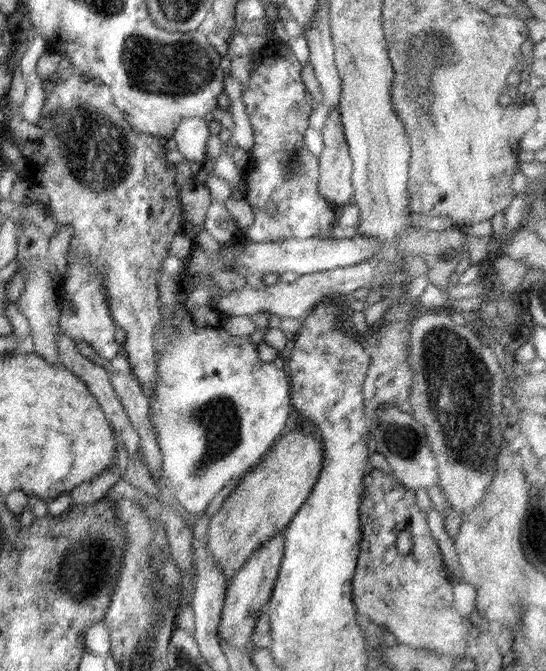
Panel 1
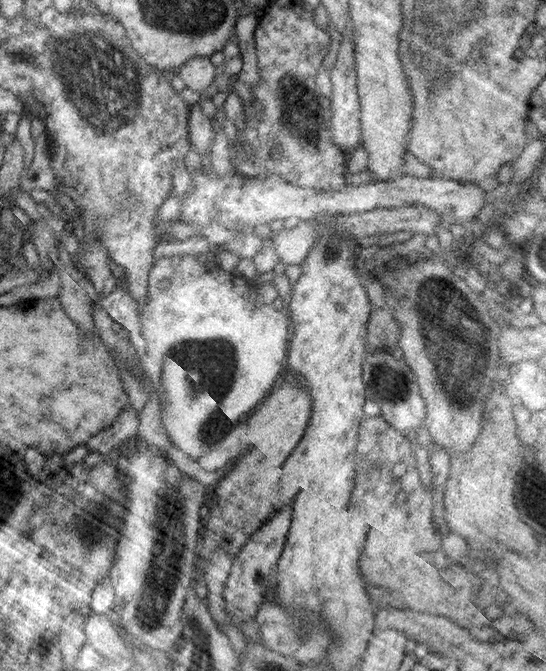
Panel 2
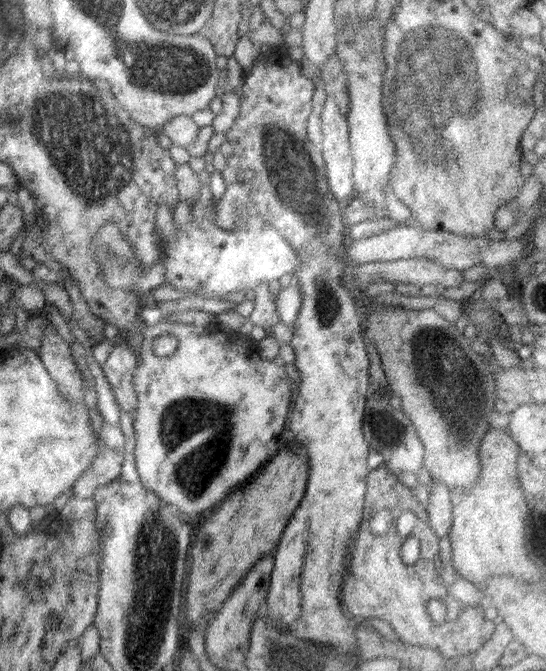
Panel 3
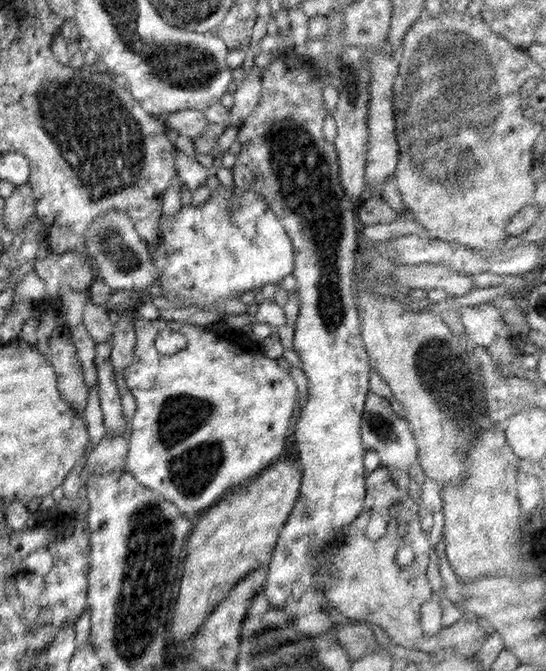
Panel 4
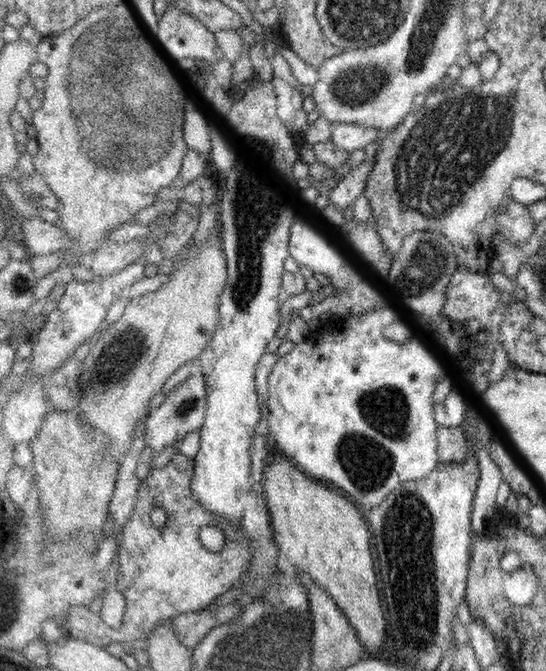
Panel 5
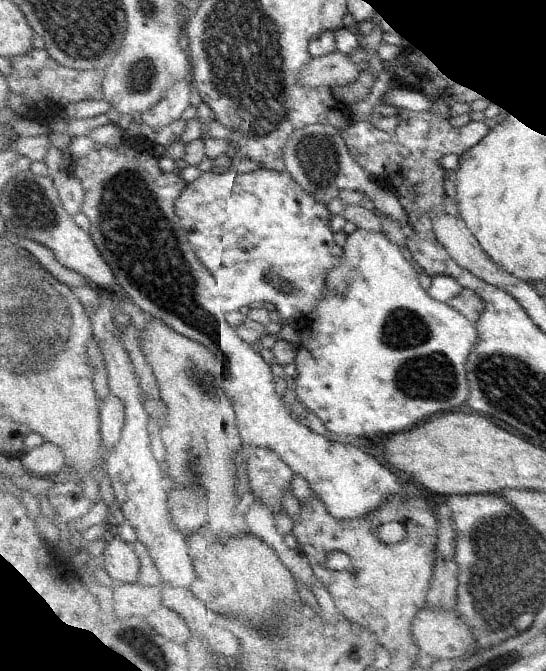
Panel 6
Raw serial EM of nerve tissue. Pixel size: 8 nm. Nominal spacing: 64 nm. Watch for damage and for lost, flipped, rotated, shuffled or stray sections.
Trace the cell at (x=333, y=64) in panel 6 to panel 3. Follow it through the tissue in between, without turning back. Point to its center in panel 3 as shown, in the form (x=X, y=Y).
(x=10, y=222)

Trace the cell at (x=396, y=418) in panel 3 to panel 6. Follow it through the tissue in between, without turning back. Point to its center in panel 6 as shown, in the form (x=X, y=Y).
(x=269, y=477)

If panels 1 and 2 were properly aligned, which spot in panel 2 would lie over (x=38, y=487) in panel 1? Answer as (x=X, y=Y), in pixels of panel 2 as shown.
(x=55, y=437)

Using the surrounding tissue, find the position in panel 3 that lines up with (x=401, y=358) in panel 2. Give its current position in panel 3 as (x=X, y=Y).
(x=403, y=409)

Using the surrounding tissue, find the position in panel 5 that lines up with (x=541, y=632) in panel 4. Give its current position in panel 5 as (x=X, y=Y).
(x=2, y=618)

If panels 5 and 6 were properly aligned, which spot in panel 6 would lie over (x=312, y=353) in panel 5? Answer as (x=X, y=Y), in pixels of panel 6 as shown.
(x=309, y=353)

